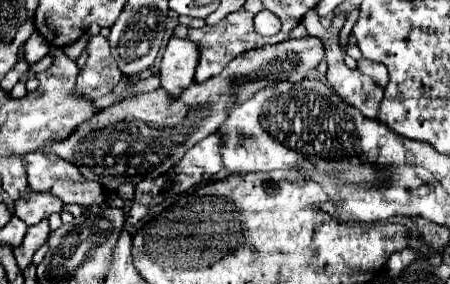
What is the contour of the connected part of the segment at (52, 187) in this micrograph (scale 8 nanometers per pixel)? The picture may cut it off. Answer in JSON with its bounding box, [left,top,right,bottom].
[24,152,106,204]

